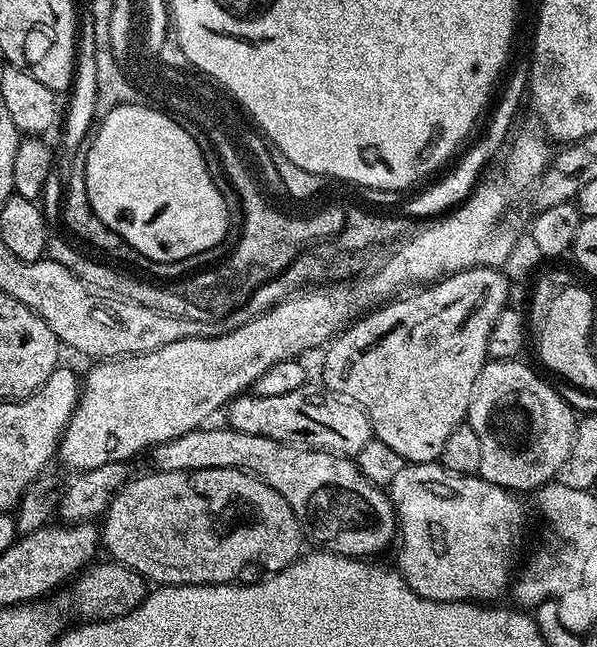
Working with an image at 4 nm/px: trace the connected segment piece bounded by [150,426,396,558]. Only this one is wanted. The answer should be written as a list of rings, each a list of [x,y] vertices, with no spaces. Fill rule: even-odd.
[[[201,426],[182,434],[173,440],[157,444],[151,449],[151,467],[158,472],[193,472],[194,470],[210,470],[211,468],[237,468],[257,476],[266,486],[278,490],[286,502],[290,502],[290,510],[298,518],[301,529],[317,540],[321,549],[337,552],[339,556],[353,558],[372,558],[388,543],[393,543],[396,536],[395,509],[389,493],[377,488],[360,473],[355,459],[346,456],[335,456],[332,452],[319,452],[313,448],[295,448],[292,444],[283,444],[274,438],[262,438],[258,434],[242,434],[242,430],[234,430],[227,426],[212,428]]]

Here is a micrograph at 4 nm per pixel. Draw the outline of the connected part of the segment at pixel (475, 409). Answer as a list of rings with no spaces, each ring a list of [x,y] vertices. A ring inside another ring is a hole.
[[[489,359],[485,363],[470,394],[466,422],[474,434],[478,434],[478,442],[482,446],[482,462],[478,473],[480,479],[525,494],[559,477],[562,462],[566,462],[566,454],[570,454],[570,446],[574,442],[578,416],[534,369],[520,363],[519,359]]]

